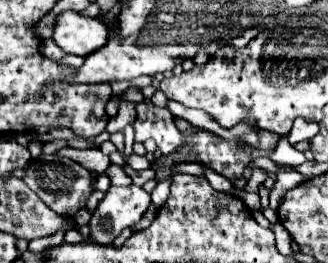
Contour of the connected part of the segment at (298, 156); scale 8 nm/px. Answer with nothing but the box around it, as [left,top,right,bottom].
[272,134,306,166]

